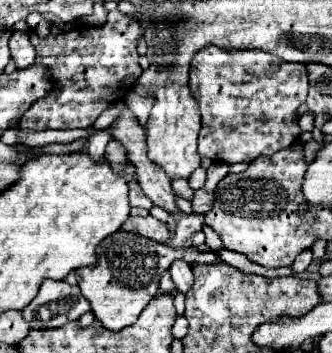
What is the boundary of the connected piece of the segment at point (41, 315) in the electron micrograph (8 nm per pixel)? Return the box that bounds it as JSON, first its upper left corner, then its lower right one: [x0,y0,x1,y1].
[21,280,91,328]

